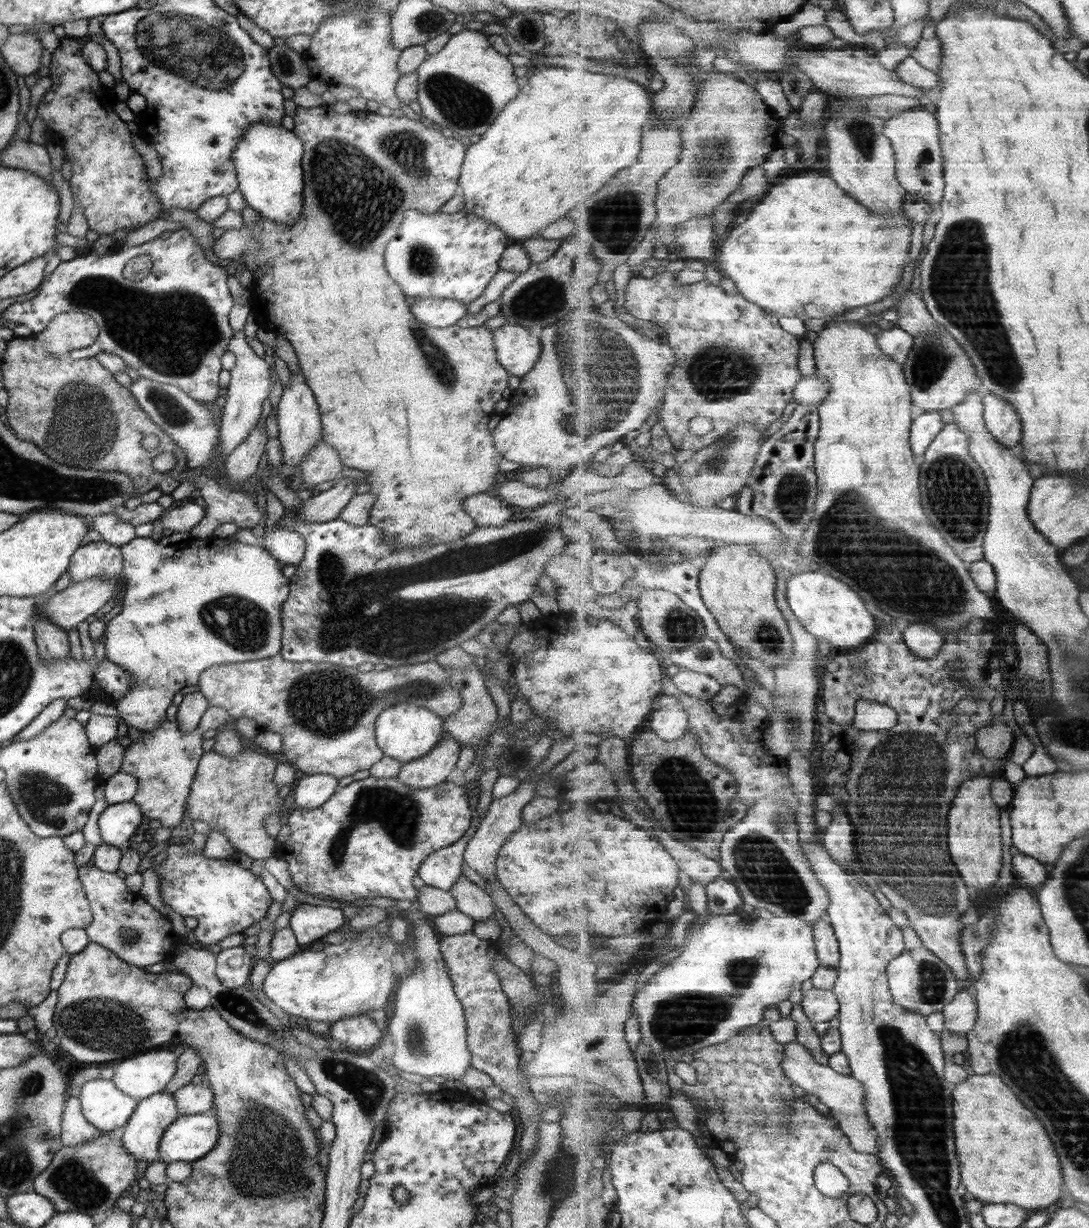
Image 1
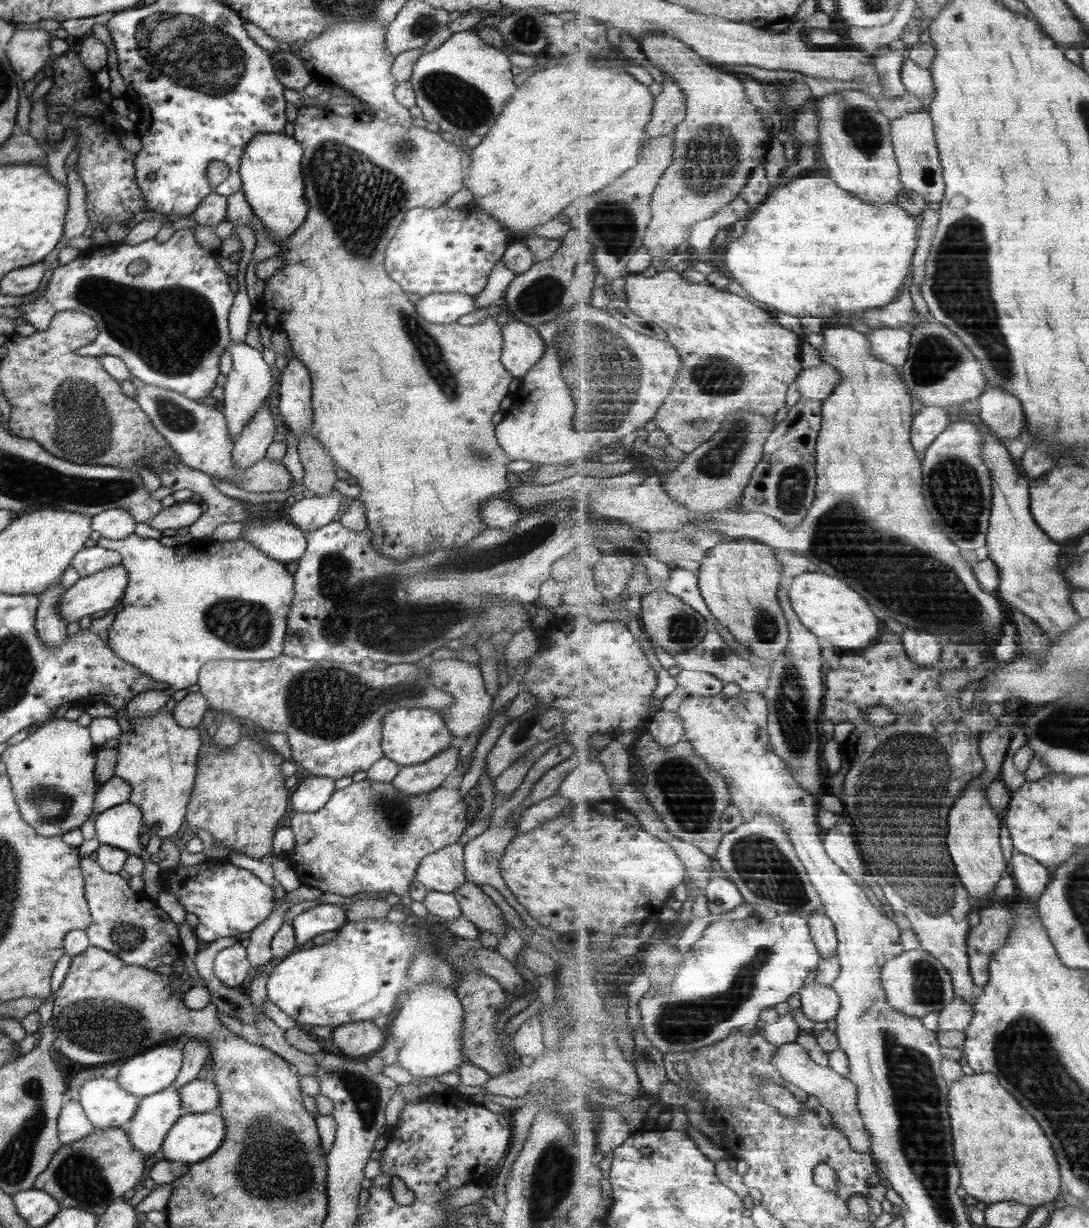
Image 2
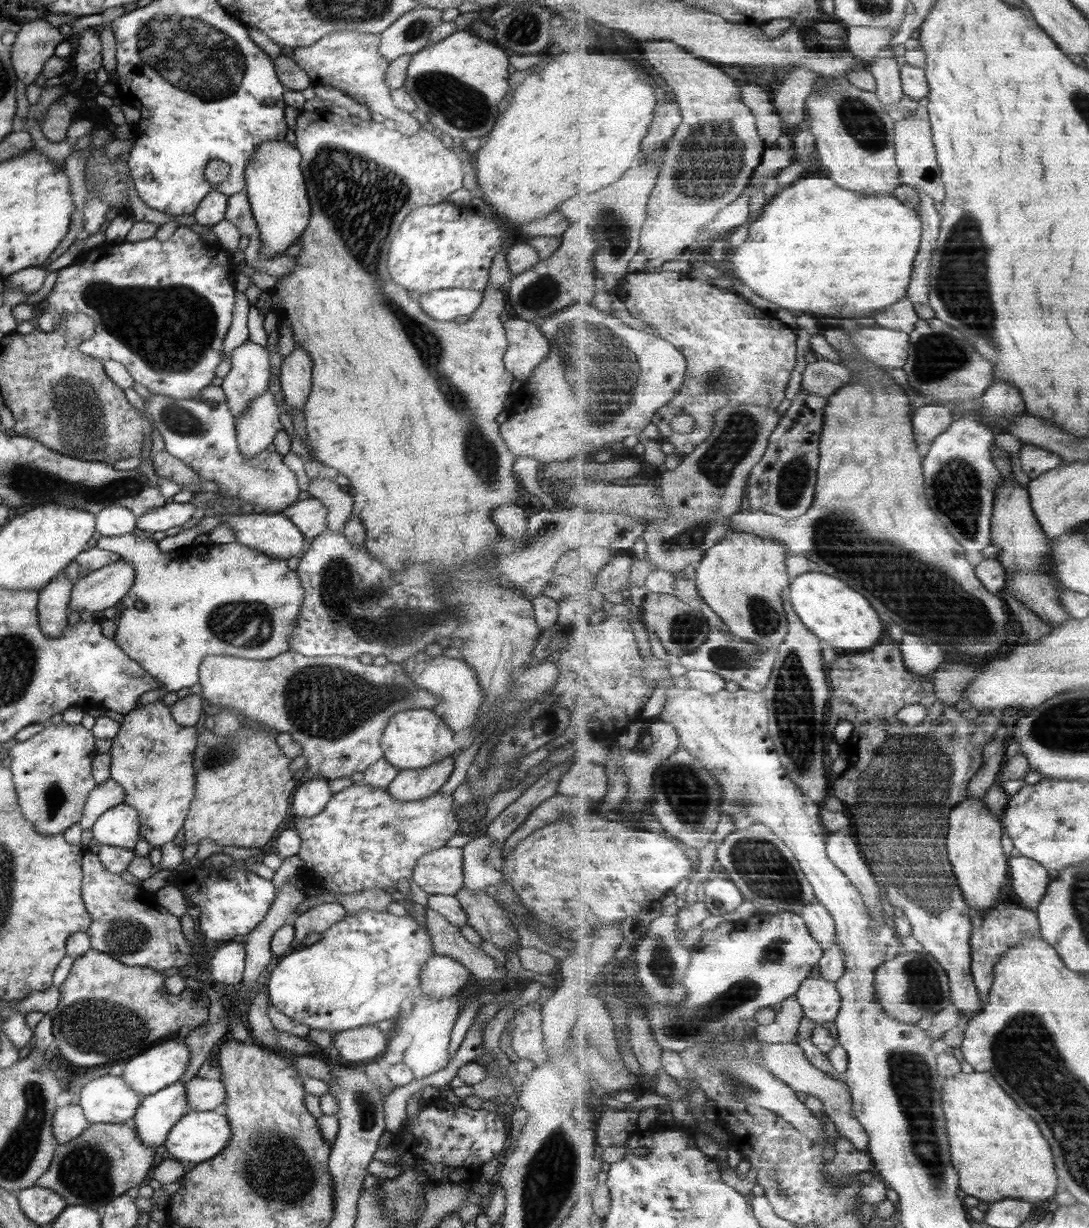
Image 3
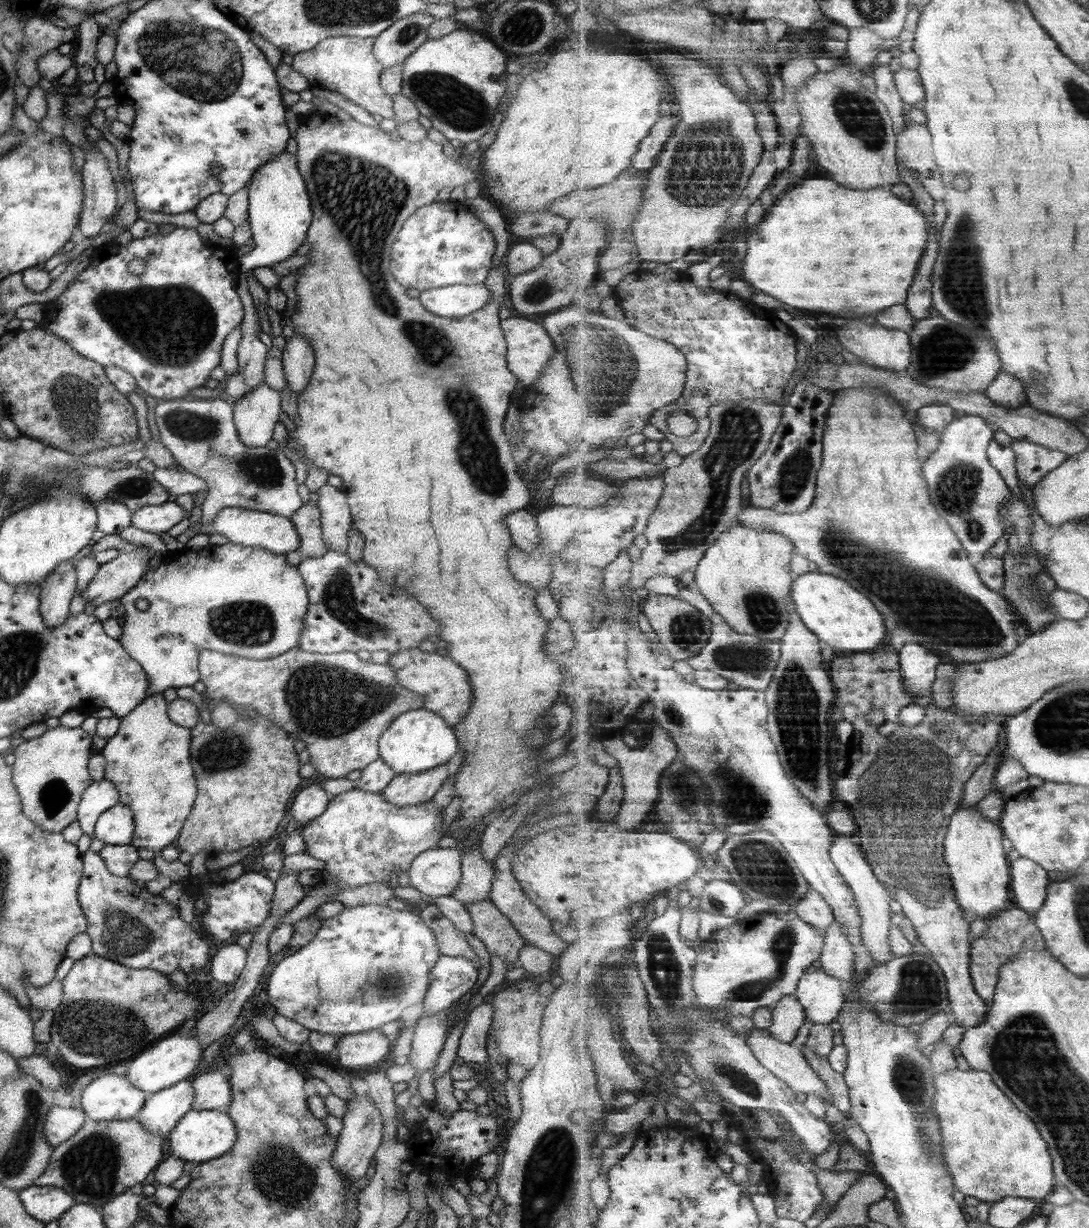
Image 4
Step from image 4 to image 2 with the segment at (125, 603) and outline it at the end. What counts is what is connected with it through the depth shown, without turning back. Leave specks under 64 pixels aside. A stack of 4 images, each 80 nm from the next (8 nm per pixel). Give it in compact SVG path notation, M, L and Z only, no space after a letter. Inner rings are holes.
M135 534L123 540L99 537L97 542L101 548L117 552L121 567L127 573L127 584L121 598L123 608L114 614L111 626L106 630L106 645L117 658L159 682L157 690L139 692L123 705L121 713L129 723L155 716L174 692L196 683L198 670L210 660L257 661L282 654L285 621L294 593L292 575L285 571L285 565L268 558L253 544L238 538L223 542L203 538L189 539L185 544L165 548L160 540Z

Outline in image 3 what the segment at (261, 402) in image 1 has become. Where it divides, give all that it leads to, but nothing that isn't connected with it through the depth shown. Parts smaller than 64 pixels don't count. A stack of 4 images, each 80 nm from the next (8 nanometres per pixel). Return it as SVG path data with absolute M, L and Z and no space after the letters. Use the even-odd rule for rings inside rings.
M249 340L234 348L229 354L230 369L222 378L221 390L233 420L243 415L247 406L268 387L270 380L267 352L261 345Z

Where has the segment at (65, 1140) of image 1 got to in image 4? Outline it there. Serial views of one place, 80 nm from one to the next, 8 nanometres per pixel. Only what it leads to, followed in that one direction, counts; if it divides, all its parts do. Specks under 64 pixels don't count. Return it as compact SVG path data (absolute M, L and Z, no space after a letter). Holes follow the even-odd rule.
M52 1105L45 1119L44 1133L46 1143L53 1148L71 1138L86 1120L82 1108L59 1107Z

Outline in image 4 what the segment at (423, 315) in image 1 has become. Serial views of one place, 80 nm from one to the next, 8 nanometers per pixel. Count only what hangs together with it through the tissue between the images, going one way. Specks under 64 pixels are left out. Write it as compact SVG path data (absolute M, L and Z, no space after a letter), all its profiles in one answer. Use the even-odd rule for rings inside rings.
M453 284L420 292L423 308L441 318L461 318L479 310L489 300L488 288L479 284Z

